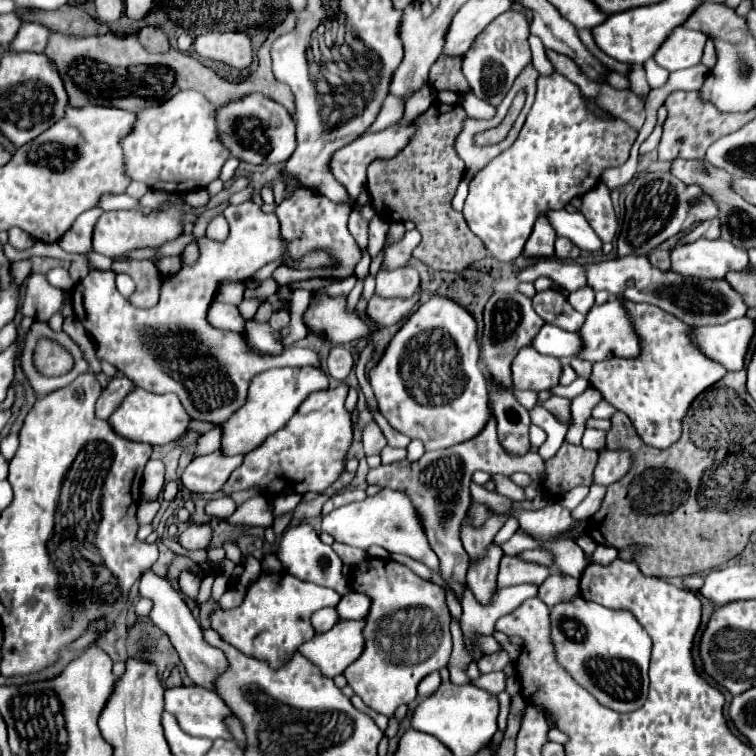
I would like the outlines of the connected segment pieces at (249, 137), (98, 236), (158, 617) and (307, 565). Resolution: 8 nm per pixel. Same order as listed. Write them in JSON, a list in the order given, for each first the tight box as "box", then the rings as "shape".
[{"box":[216,94,296,164],"shape":[[[246,94],[228,106],[216,108],[216,134],[224,148],[230,150],[230,156],[250,162],[250,164],[278,164],[286,162],[296,148],[296,128],[290,114],[284,106],[264,98],[264,94]]]},{"box":[92,206,184,258],"shape":[[[170,206],[164,212],[150,212],[144,214],[142,210],[120,210],[120,212],[104,212],[94,228],[94,238],[92,238],[92,250],[98,254],[104,254],[108,258],[128,254],[138,248],[146,246],[160,246],[166,240],[172,240],[180,236],[184,230],[182,226],[182,210],[180,206]]]},{"box":[140,570,228,692],"shape":[[[146,570],[142,574],[142,580],[140,580],[140,596],[146,596],[154,602],[154,608],[150,612],[150,620],[170,636],[190,680],[198,686],[204,686],[206,690],[216,692],[216,680],[220,678],[220,674],[224,674],[224,670],[228,670],[228,660],[224,658],[224,652],[220,648],[204,642],[200,626],[194,620],[188,606],[184,604],[184,600],[180,598],[180,594],[174,592],[174,588],[170,586],[170,582],[166,578],[160,578],[152,570]]]},{"box":[274,522,350,594],"shape":[[[300,522],[300,524],[296,524],[296,526],[290,526],[290,528],[282,534],[282,538],[280,538],[278,548],[276,548],[274,554],[276,554],[276,558],[280,560],[284,572],[288,572],[288,574],[292,574],[292,576],[296,576],[296,578],[304,576],[304,580],[316,582],[316,584],[320,584],[320,586],[334,588],[338,594],[348,594],[348,592],[350,592],[348,578],[344,578],[344,574],[342,574],[342,560],[336,556],[336,552],[334,552],[330,546],[326,546],[326,544],[318,538],[316,530],[314,530],[308,522]]]}]

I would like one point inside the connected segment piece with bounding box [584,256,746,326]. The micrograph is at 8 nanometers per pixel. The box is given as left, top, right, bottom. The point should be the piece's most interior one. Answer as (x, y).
(697, 302)

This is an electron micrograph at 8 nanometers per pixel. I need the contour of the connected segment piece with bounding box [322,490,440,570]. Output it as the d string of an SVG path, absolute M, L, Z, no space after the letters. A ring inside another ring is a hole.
M380 490L374 496L368 496L362 502L352 502L342 508L332 510L322 518L322 532L328 532L336 542L356 546L366 550L368 546L382 546L392 554L404 554L410 556L422 564L426 564L430 570L438 570L438 560L432 548L426 542L424 530L420 526L420 518L410 502L410 498L402 492L394 490Z

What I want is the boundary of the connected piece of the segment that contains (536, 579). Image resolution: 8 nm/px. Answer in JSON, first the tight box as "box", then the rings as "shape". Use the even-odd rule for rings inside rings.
{"box":[498,556,550,586],"shape":[[[502,556],[498,570],[498,586],[514,586],[514,584],[542,584],[548,578],[550,570],[542,564],[524,562],[518,556]]]}

